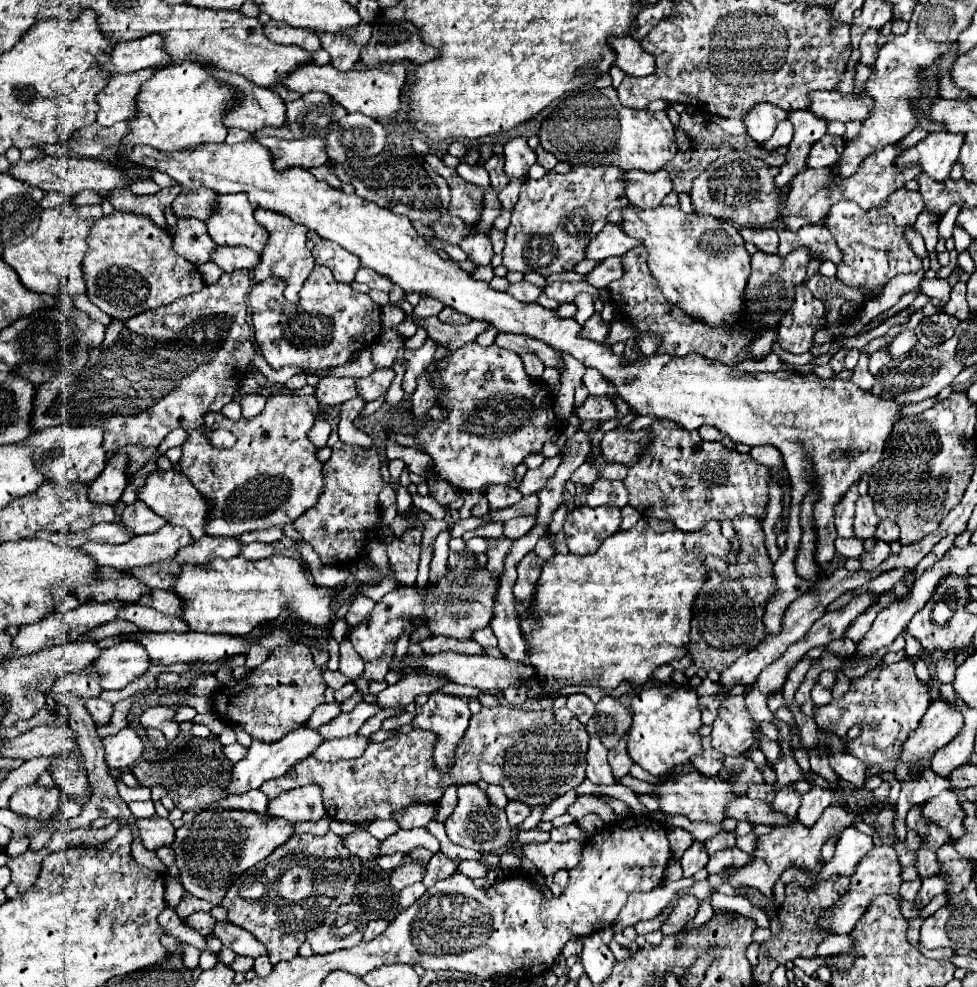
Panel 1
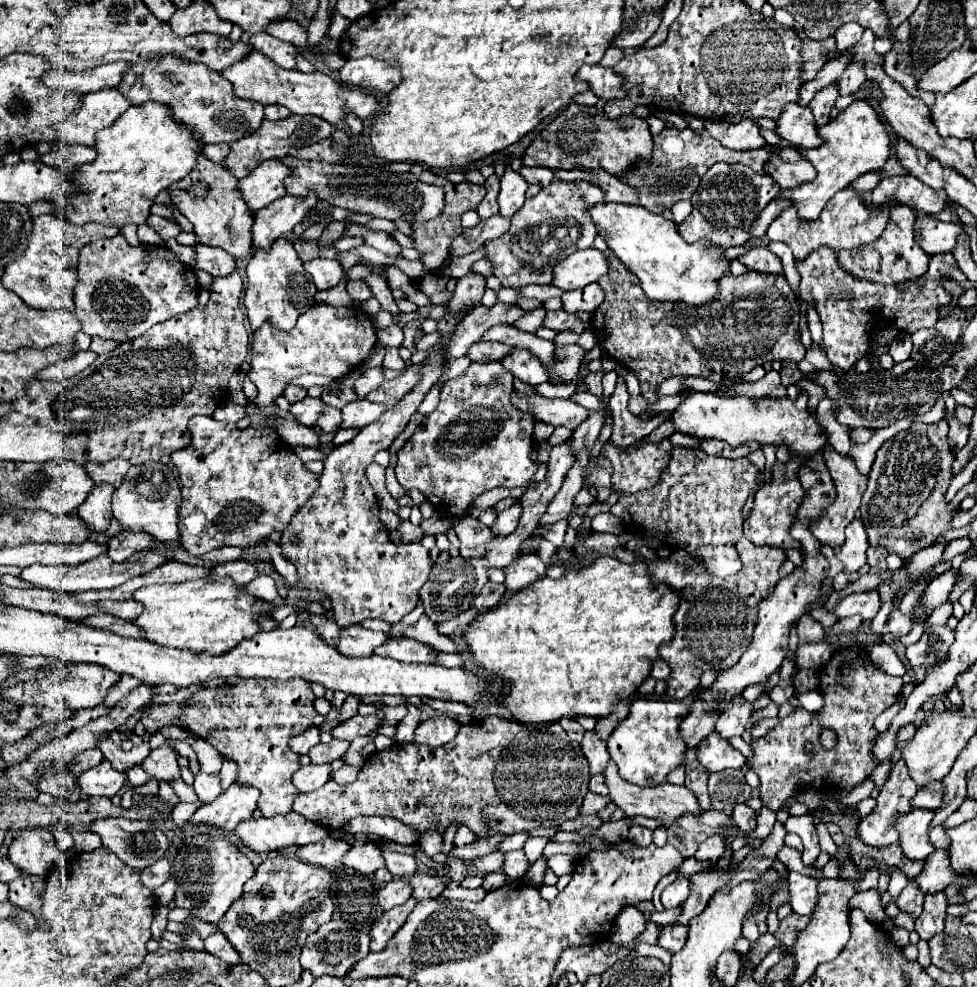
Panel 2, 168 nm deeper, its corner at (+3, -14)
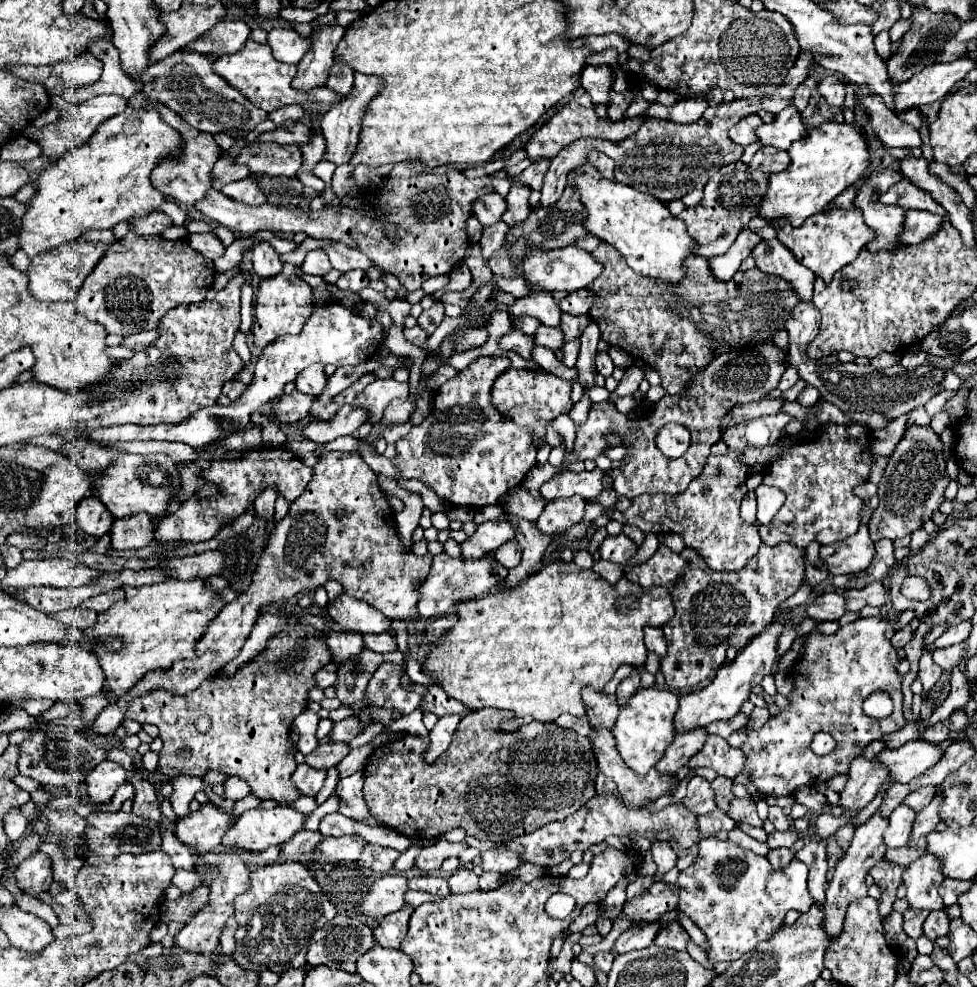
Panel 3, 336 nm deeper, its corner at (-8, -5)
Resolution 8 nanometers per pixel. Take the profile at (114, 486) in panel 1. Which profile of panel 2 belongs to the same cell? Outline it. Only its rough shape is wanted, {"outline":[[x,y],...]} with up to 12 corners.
{"outline":[[99,484],[79,506],[77,516],[91,530],[107,530],[113,492]]}

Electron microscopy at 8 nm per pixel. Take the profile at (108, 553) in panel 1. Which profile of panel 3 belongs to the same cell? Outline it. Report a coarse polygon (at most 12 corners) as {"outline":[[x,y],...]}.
{"outline":[[66,559],[22,561],[6,587],[78,587],[100,571]]}

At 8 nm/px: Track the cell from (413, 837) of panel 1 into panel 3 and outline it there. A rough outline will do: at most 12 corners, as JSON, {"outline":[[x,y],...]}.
{"outline":[[322,837],[318,851],[356,861],[366,841],[360,837]]}

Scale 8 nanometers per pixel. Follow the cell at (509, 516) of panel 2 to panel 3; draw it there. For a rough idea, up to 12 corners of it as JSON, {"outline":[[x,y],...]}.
{"outline":[[506,515],[486,521],[460,543],[462,559],[482,559],[514,539]]}

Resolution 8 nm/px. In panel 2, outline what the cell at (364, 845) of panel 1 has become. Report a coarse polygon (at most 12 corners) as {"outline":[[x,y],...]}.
{"outline":[[337,838],[301,846],[297,856],[323,868],[341,866],[351,846]]}

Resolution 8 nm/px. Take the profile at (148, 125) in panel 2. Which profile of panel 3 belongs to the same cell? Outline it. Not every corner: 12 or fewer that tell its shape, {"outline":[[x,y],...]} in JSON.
{"outline":[[128,107],[36,177],[32,259],[164,203],[178,133]]}

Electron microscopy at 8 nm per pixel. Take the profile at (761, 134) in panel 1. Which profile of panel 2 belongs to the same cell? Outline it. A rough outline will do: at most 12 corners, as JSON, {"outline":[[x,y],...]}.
{"outline":[[705,120],[705,129],[731,150],[765,146],[755,120],[727,124]]}

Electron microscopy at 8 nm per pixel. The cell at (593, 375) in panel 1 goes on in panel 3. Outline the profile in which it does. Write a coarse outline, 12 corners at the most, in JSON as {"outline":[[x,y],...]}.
{"outline":[[596,353],[596,371],[610,377],[614,371],[608,353]]}

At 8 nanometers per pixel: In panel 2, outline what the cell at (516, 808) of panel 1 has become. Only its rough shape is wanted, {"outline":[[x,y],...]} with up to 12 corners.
{"outline":[[505,834],[479,838],[469,846],[455,848],[463,860],[483,858],[495,852]]}

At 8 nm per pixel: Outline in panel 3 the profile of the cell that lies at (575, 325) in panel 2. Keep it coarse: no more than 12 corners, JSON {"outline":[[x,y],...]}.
{"outline":[[562,315],[564,341],[580,339],[590,317]]}

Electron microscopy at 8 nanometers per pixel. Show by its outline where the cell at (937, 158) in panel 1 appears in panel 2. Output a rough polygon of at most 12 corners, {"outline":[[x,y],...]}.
{"outline":[[913,174],[887,176],[871,194],[873,204],[895,200],[927,214],[947,204]]}

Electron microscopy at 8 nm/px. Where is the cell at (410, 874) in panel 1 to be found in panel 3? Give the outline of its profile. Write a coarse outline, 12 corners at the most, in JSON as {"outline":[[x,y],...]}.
{"outline":[[378,879],[360,915],[386,917],[404,907],[408,879]]}

